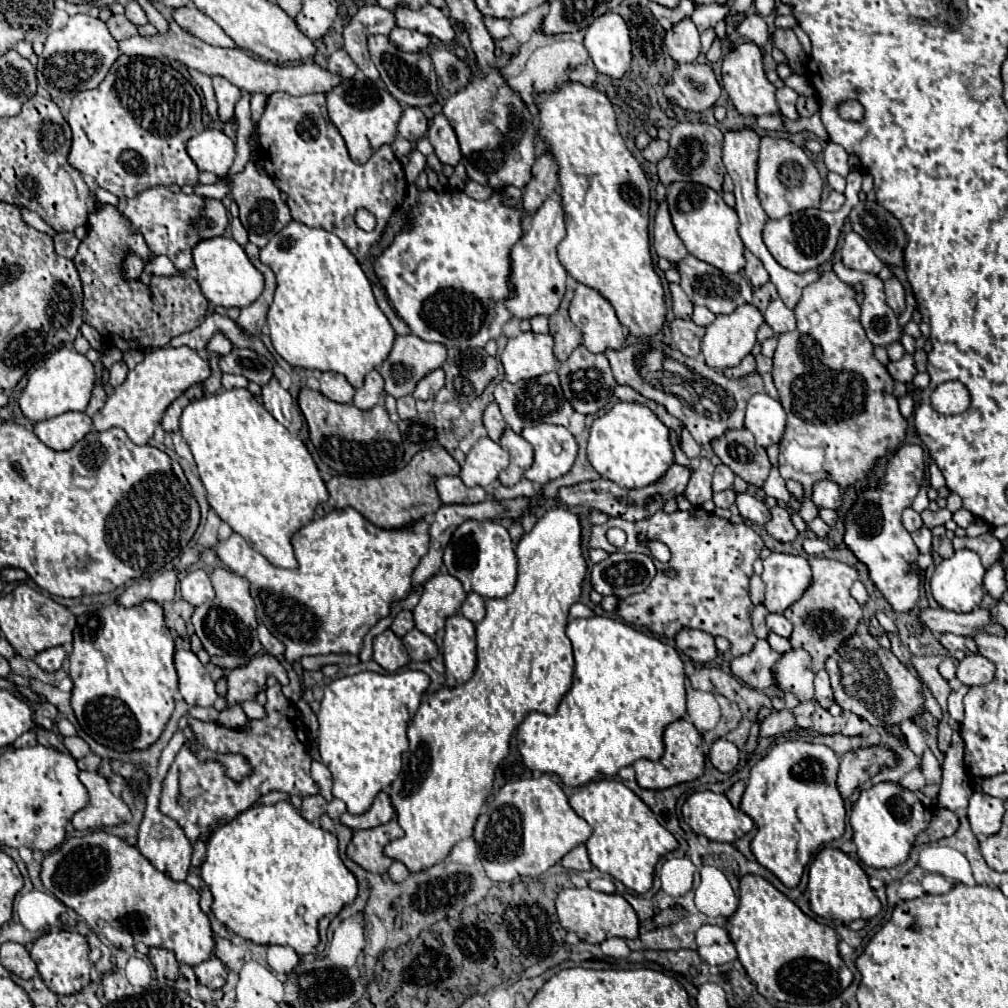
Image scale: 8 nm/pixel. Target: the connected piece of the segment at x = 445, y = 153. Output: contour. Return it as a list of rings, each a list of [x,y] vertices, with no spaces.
[[[439,113],[429,131],[427,131],[427,139],[431,141],[437,157],[441,159],[441,163],[447,165],[457,165],[461,161],[461,151],[459,151],[459,141],[457,135],[451,127],[451,123],[447,121],[447,117],[443,113]]]

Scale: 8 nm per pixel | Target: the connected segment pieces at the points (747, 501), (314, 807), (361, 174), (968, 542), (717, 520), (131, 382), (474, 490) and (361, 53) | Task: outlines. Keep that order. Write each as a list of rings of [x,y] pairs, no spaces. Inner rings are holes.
[[[737,493],[735,503],[737,503],[737,509],[739,509],[741,517],[751,521],[751,523],[763,525],[763,523],[767,523],[767,519],[771,519],[769,507],[763,501],[759,501],[757,497],[749,495],[749,493]]]
[[[313,795],[313,797],[303,797],[303,805],[299,809],[301,817],[315,823],[327,809],[327,801],[321,795]]]
[[[323,93],[303,97],[269,95],[259,121],[259,155],[273,183],[287,193],[293,219],[307,227],[333,231],[359,261],[365,259],[369,247],[381,237],[387,219],[401,205],[397,201],[397,185],[403,185],[405,173],[391,147],[379,147],[365,165],[351,161],[341,133],[327,115]],[[357,209],[367,209],[375,215],[377,227],[371,233],[357,227]]]
[[[985,531],[979,537],[955,537],[953,539],[955,549],[971,549],[981,557],[981,563],[985,569],[989,569],[993,563],[997,563],[1003,555],[1003,543],[991,533]]]
[[[693,507],[689,511],[665,513],[657,511],[651,519],[643,523],[629,523],[611,517],[603,525],[593,525],[587,541],[589,549],[615,551],[639,551],[649,553],[637,541],[637,533],[645,533],[651,541],[661,541],[669,547],[671,559],[659,563],[657,577],[649,583],[643,593],[621,597],[617,605],[617,615],[627,623],[647,627],[661,637],[675,637],[683,627],[701,629],[709,635],[721,635],[731,641],[733,657],[745,655],[755,645],[757,637],[751,629],[753,603],[749,599],[749,581],[753,577],[753,563],[763,549],[763,539],[745,523],[731,523],[729,519],[717,517],[703,507]],[[619,527],[627,533],[627,543],[617,549],[607,541],[607,529]],[[665,569],[675,569],[677,577],[667,577]]]
[[[163,347],[145,353],[145,359],[129,371],[127,379],[121,387],[117,387],[109,397],[103,409],[99,409],[92,417],[93,427],[103,432],[111,427],[123,429],[135,445],[145,445],[155,427],[161,423],[165,409],[187,391],[191,385],[203,383],[211,375],[207,359],[203,359],[197,351],[189,347]]]
[[[439,477],[437,479],[437,493],[443,503],[481,503],[487,499],[483,487],[465,487],[459,477]]]
[[[379,5],[361,7],[343,27],[343,49],[359,65],[359,69],[371,79],[377,79],[379,73],[369,59],[367,39],[377,33],[391,33],[393,27],[395,27],[393,11],[387,11]]]

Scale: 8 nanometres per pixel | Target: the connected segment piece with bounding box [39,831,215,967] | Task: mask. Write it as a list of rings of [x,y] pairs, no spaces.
[[[91,831],[83,837],[69,837],[59,849],[43,859],[39,877],[51,895],[81,915],[95,933],[103,935],[117,949],[129,949],[137,943],[145,943],[147,947],[165,947],[175,953],[179,963],[189,967],[195,967],[213,955],[215,939],[209,917],[199,907],[199,893],[191,885],[177,883],[157,871],[137,847],[127,845],[111,833]]]

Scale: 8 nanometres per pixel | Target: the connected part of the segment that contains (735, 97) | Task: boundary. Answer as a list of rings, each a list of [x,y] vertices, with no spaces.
[[[745,41],[737,47],[733,47],[731,51],[727,51],[723,55],[723,69],[721,69],[721,77],[723,77],[723,85],[735,105],[735,109],[741,115],[765,115],[765,113],[773,113],[777,111],[777,99],[775,99],[775,87],[767,81],[765,71],[763,71],[763,55],[761,55],[761,47],[757,43]]]

